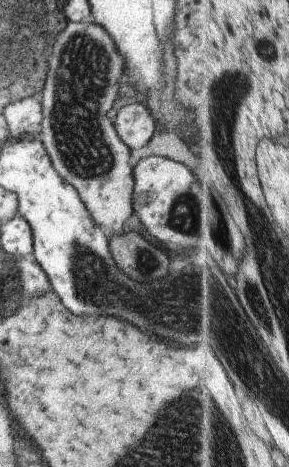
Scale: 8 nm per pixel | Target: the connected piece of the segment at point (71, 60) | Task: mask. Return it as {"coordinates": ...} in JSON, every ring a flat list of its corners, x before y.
{"coordinates":[[68,22,66,30,56,38,56,44,52,48,52,56,48,60,46,84,39,97,43,116,37,128,39,141,47,150,56,172,62,176,64,182,68,182,78,191,80,200,90,212,92,220,102,228,102,232,109,239,124,234,127,228,125,222,134,213,132,194,135,192,135,180,132,178,130,150,106,116,118,94,116,88,118,88,120,72,122,72,122,58,118,56,104,28,98,28,96,24]]}

